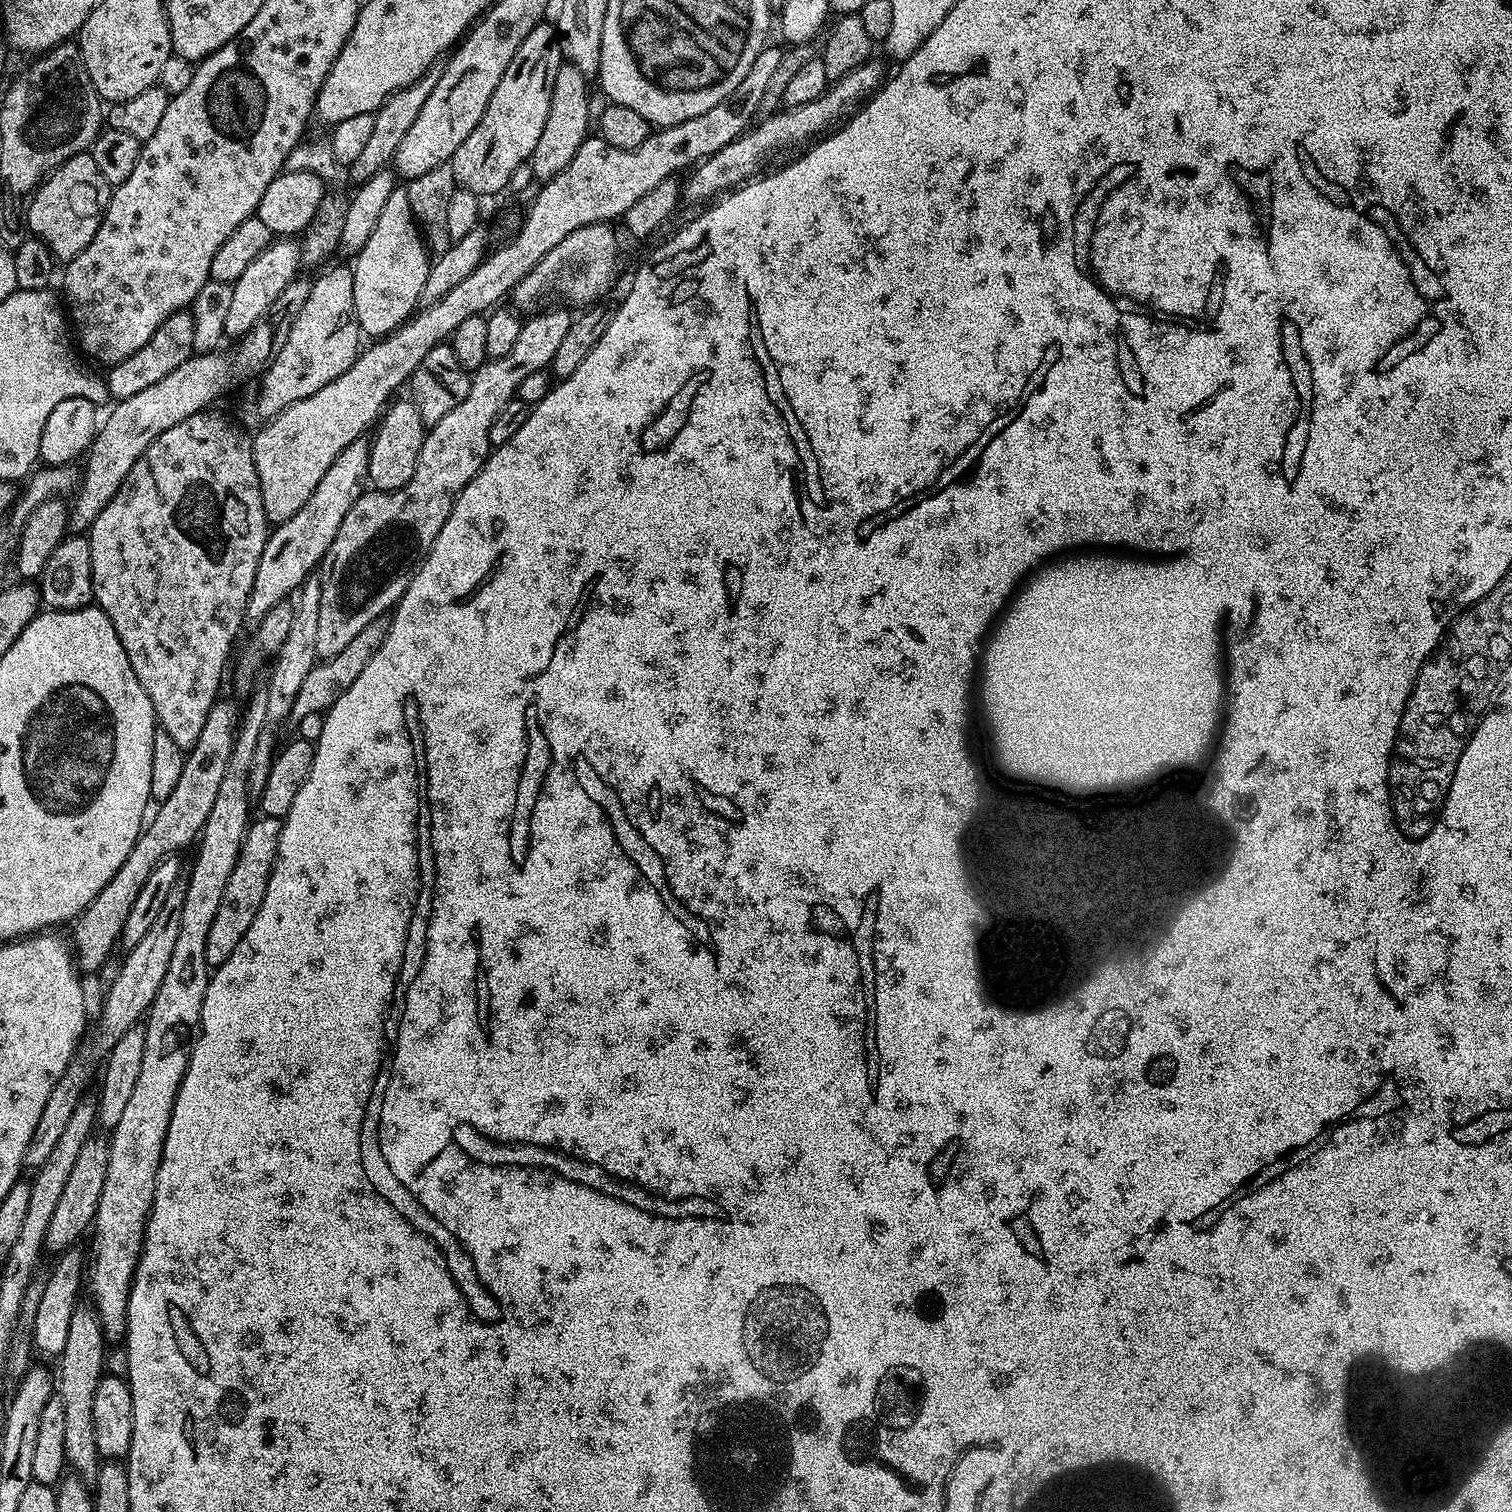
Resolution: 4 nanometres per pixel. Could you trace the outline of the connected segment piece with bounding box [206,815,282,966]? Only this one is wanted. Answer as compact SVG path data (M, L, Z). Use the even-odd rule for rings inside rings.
M261 815L259 819L253 819L244 833L242 850L234 862L234 870L230 870L230 882L226 882L226 890L222 890L222 903L218 905L218 914L214 914L210 934L206 937L206 962L210 966L219 966L234 954L238 942L242 942L242 934L250 930L250 922L254 922L262 906L262 898L266 898L266 886L278 854L282 823L274 816Z

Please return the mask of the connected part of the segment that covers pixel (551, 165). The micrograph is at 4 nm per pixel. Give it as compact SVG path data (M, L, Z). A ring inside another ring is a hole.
M561 63L558 75L554 77L554 90L550 94L550 110L546 113L546 126L542 126L542 135L538 138L538 146L534 146L530 167L537 176L537 181L543 182L554 178L566 166L570 166L570 158L578 154L578 146L587 140L590 135L590 95L589 77L578 70L578 66Z

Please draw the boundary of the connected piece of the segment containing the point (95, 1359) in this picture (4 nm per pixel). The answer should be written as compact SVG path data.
M78 1306L70 1314L70 1331L66 1334L66 1346L62 1346L58 1363L58 1395L62 1398L66 1417L66 1458L67 1467L85 1481L95 1481L102 1463L98 1446L94 1446L94 1390L105 1375L104 1347L106 1341L100 1319L91 1307Z

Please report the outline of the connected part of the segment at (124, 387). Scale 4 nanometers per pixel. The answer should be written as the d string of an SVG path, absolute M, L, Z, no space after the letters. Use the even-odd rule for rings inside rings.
M185 310L170 314L158 330L154 330L153 337L140 350L130 354L124 361L111 365L107 369L108 394L113 401L131 398L146 390L146 386L154 386L154 382L162 382L166 374L174 374L182 362L186 362L194 354L194 318L191 311Z

